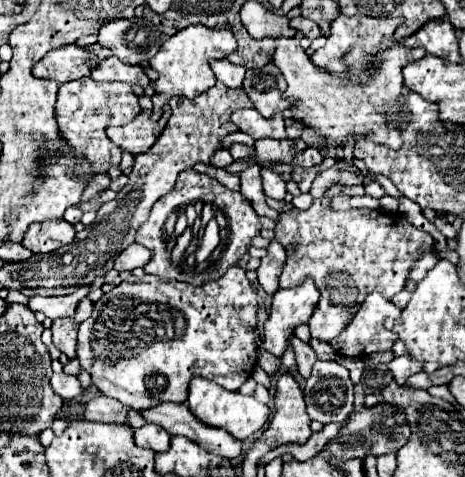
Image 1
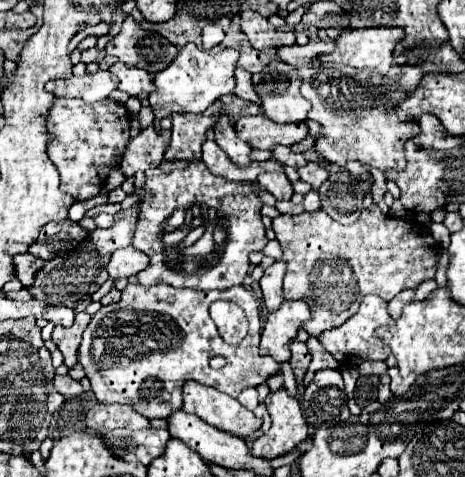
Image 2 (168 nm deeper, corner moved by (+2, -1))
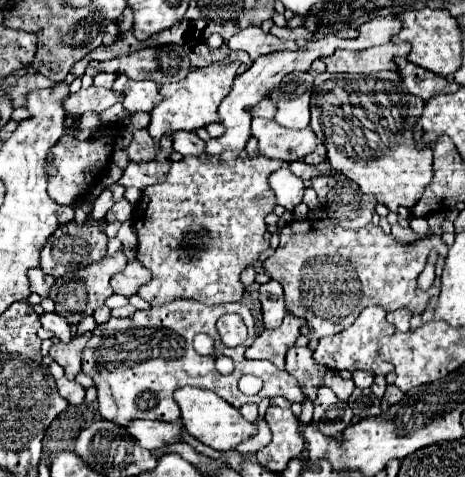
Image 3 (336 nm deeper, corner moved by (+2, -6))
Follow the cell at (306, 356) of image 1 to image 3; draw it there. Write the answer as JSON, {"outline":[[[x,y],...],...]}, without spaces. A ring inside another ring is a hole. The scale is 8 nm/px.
{"outline":[[[292,346],[286,354],[286,370],[298,380],[298,384],[302,386],[302,392],[310,400],[314,400],[316,388],[322,386],[322,376],[326,368],[312,358],[312,350]]]}

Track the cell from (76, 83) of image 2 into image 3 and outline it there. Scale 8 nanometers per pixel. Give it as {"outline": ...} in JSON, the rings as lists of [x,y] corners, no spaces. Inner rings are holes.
{"outline":[[[90,86],[90,88],[80,88],[74,94],[68,94],[62,100],[62,106],[68,114],[74,116],[82,116],[86,110],[94,110],[94,112],[102,112],[106,108],[110,108],[112,104],[122,102],[122,94],[118,94],[116,90],[108,90],[108,88],[98,88],[98,86]]]}

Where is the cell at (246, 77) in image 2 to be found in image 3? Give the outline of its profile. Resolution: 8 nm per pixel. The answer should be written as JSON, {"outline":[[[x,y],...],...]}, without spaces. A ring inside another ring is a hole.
{"outline":[[[262,98],[258,104],[250,108],[250,114],[260,116],[260,118],[274,118],[274,110],[276,110],[274,102],[270,98]]]}

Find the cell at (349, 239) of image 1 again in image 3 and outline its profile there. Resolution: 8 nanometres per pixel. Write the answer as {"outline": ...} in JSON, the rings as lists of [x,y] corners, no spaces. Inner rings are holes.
{"outline":[[[330,218],[294,220],[282,226],[278,236],[280,244],[276,252],[264,260],[264,268],[270,278],[282,284],[288,312],[306,320],[300,330],[306,338],[320,340],[346,330],[358,314],[372,304],[388,312],[398,308],[408,308],[412,314],[424,312],[430,296],[440,294],[440,274],[448,254],[448,246],[440,236],[404,244],[380,226],[368,224],[358,230],[344,230]],[[432,250],[438,252],[436,282],[424,292],[418,288],[416,278],[424,270]]]}

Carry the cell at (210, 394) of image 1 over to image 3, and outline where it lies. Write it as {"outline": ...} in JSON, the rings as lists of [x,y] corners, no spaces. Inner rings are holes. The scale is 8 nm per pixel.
{"outline":[[[186,386],[186,388],[180,388],[174,394],[174,398],[182,410],[182,424],[186,426],[186,430],[194,438],[198,438],[200,442],[204,442],[206,446],[214,450],[234,450],[240,442],[248,440],[250,436],[254,436],[254,432],[258,432],[256,424],[244,420],[238,408],[228,404],[224,398],[216,396],[214,392],[208,392],[204,388]]]}

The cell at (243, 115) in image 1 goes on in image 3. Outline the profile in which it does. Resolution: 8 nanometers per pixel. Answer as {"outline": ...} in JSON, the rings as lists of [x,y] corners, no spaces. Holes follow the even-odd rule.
{"outline":[[[252,118],[252,136],[258,140],[260,154],[284,162],[302,160],[306,154],[314,152],[318,144],[318,138],[310,128],[288,130],[266,118]]]}

